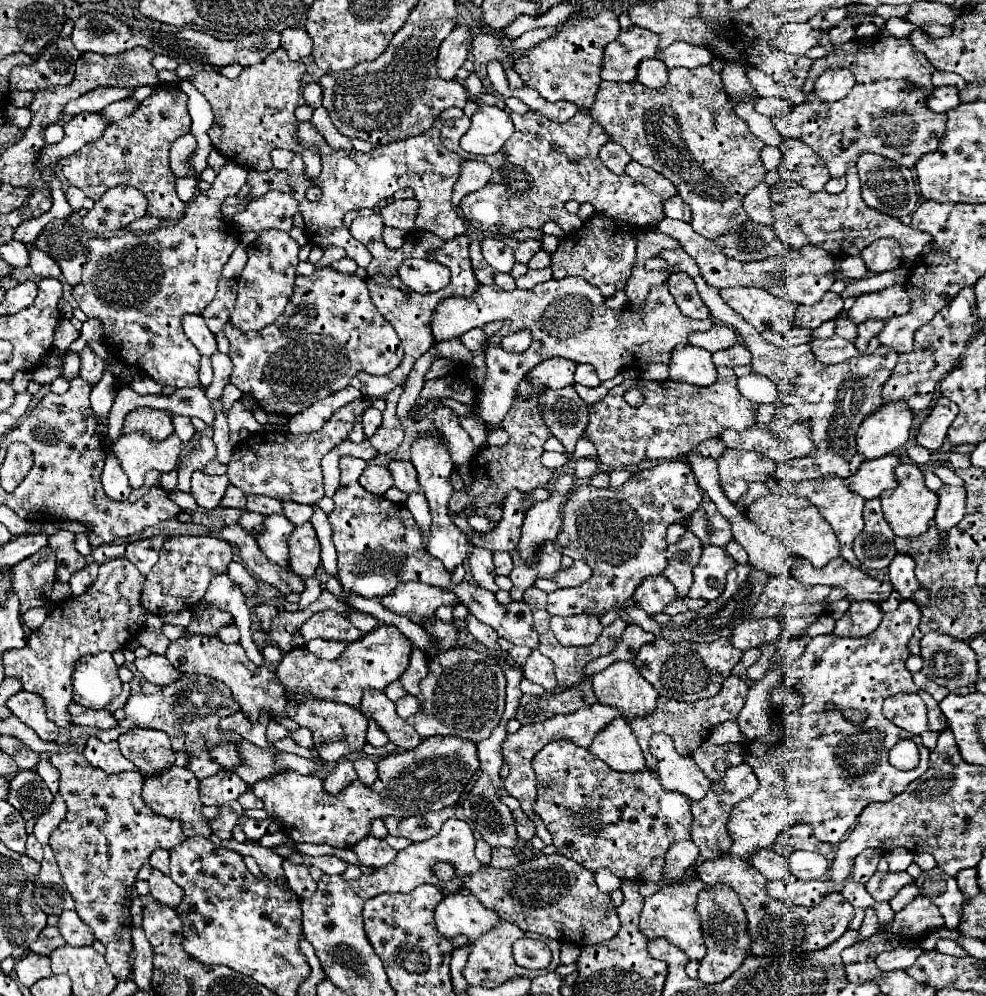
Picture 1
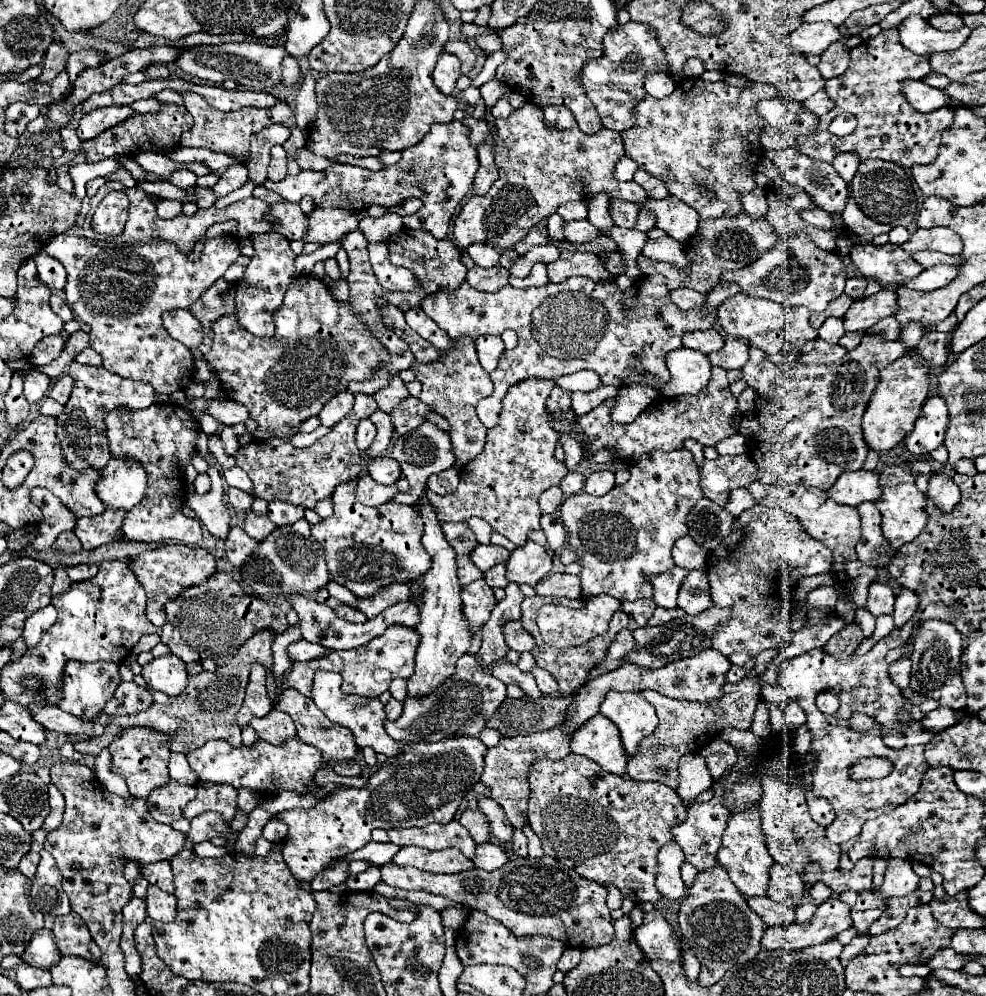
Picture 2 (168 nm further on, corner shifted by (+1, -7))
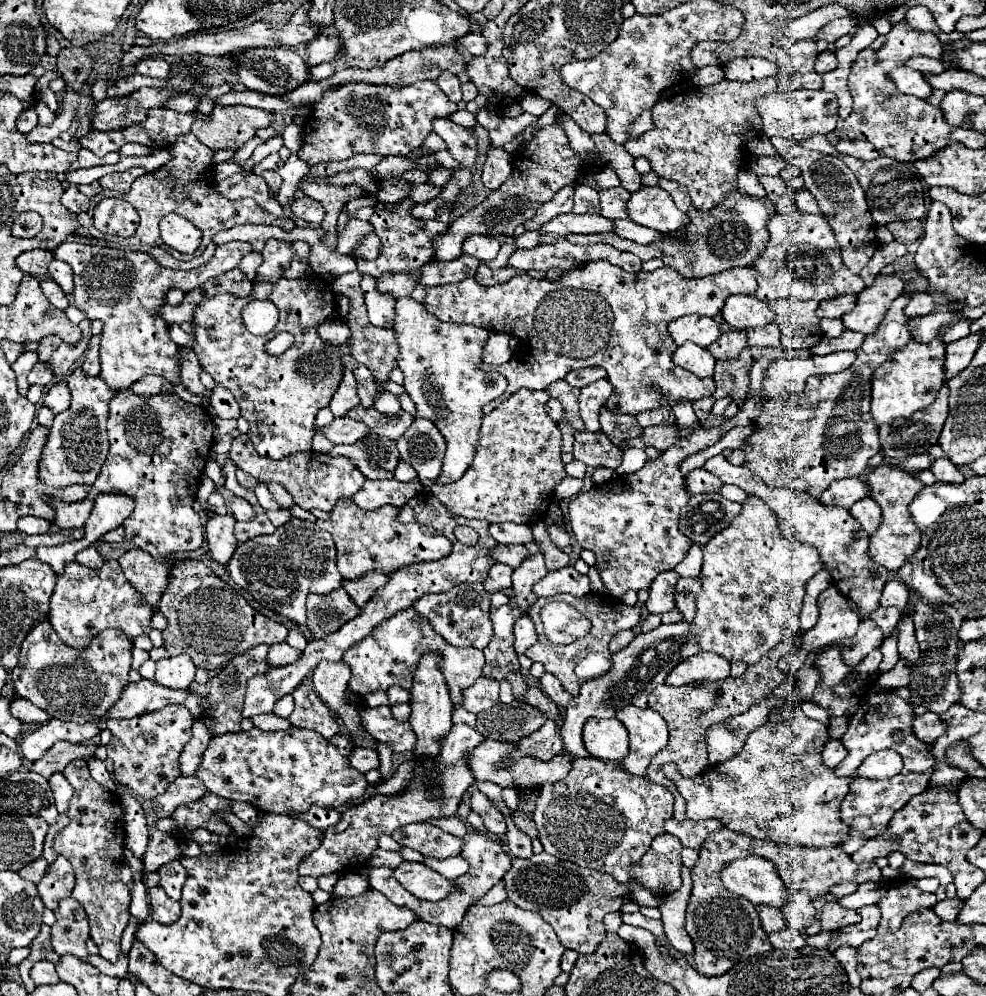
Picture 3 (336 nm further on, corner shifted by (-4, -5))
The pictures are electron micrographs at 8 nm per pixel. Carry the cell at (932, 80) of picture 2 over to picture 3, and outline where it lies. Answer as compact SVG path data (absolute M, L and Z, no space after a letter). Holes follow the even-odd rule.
M912 56L910 62L908 62L910 68L918 70L918 72L942 72L946 66L942 64L942 60L932 60L932 58L926 58L926 56Z

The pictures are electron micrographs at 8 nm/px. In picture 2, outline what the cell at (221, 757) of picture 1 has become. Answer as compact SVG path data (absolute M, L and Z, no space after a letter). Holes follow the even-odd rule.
M297 738L287 740L285 746L273 746L261 740L251 748L247 746L233 748L225 740L211 740L201 748L189 752L187 760L201 782L231 784L235 788L243 788L243 786L273 788L273 784L281 784L281 790L297 790L297 792L303 792L303 786L315 788L311 782L311 776L313 772L319 770L319 766L325 766L325 760L321 760L321 754L313 746L303 744Z

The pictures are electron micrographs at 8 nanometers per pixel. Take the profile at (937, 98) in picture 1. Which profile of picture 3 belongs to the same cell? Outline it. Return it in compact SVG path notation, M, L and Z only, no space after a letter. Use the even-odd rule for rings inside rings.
M898 66L896 70L890 70L886 76L896 84L896 88L902 94L912 94L912 96L924 100L932 92L932 88L924 80L924 76L920 72L916 72L916 70L912 70L910 66Z

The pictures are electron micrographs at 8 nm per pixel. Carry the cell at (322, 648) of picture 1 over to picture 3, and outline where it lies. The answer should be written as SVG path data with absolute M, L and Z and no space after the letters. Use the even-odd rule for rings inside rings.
M282 642L282 644L270 646L268 656L266 656L266 662L268 662L268 666L272 666L272 668L280 668L280 666L288 666L288 664L296 662L300 656L302 656L302 654L300 654L298 650L294 650L294 648L288 646L286 642Z

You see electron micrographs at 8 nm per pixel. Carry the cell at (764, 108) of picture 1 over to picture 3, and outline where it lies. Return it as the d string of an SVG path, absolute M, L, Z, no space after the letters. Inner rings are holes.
M794 90L794 92L774 92L758 98L756 110L762 118L762 130L768 138L782 136L788 140L806 140L814 134L828 134L838 122L838 100L826 90Z

